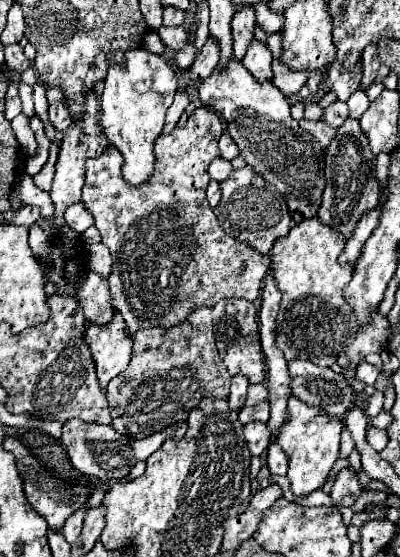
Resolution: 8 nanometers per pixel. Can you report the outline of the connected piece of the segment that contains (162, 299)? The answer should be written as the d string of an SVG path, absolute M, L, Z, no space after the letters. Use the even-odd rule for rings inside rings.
M206 107L196 108L184 127L176 127L170 135L160 135L156 139L156 173L150 181L140 185L140 189L122 179L122 155L118 149L108 147L98 159L88 159L82 201L96 217L102 243L112 253L114 265L108 285L114 311L122 315L126 323L124 333L128 335L150 327L170 329L184 323L196 307L214 307L220 299L240 297L256 301L260 297L262 279L270 269L270 257L226 235L206 199L206 187L210 183L208 165L220 155L218 139L223 132L224 124L216 112Z

